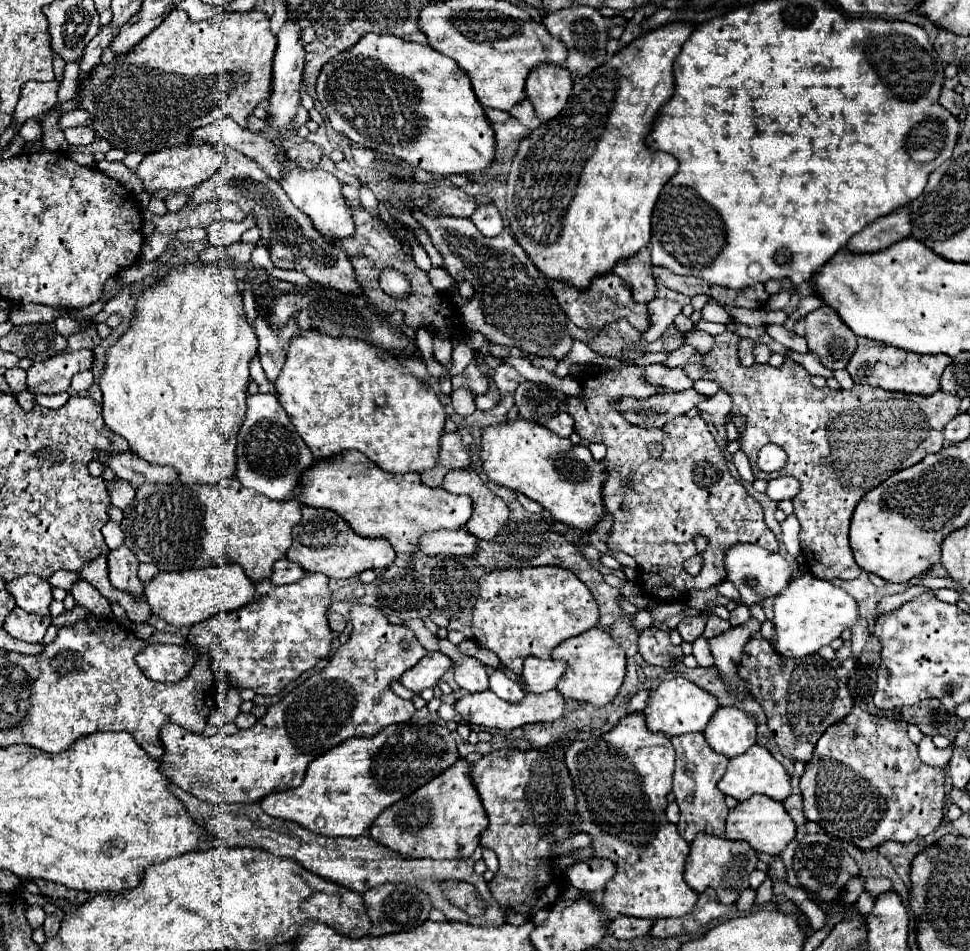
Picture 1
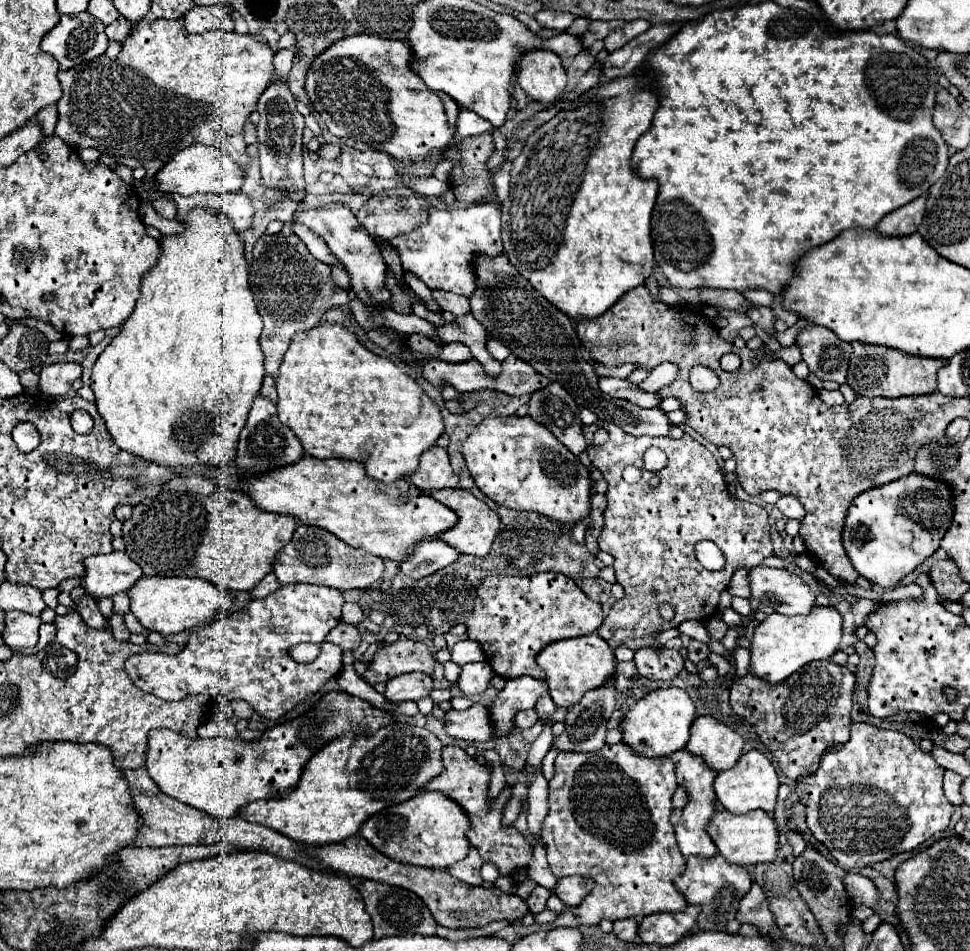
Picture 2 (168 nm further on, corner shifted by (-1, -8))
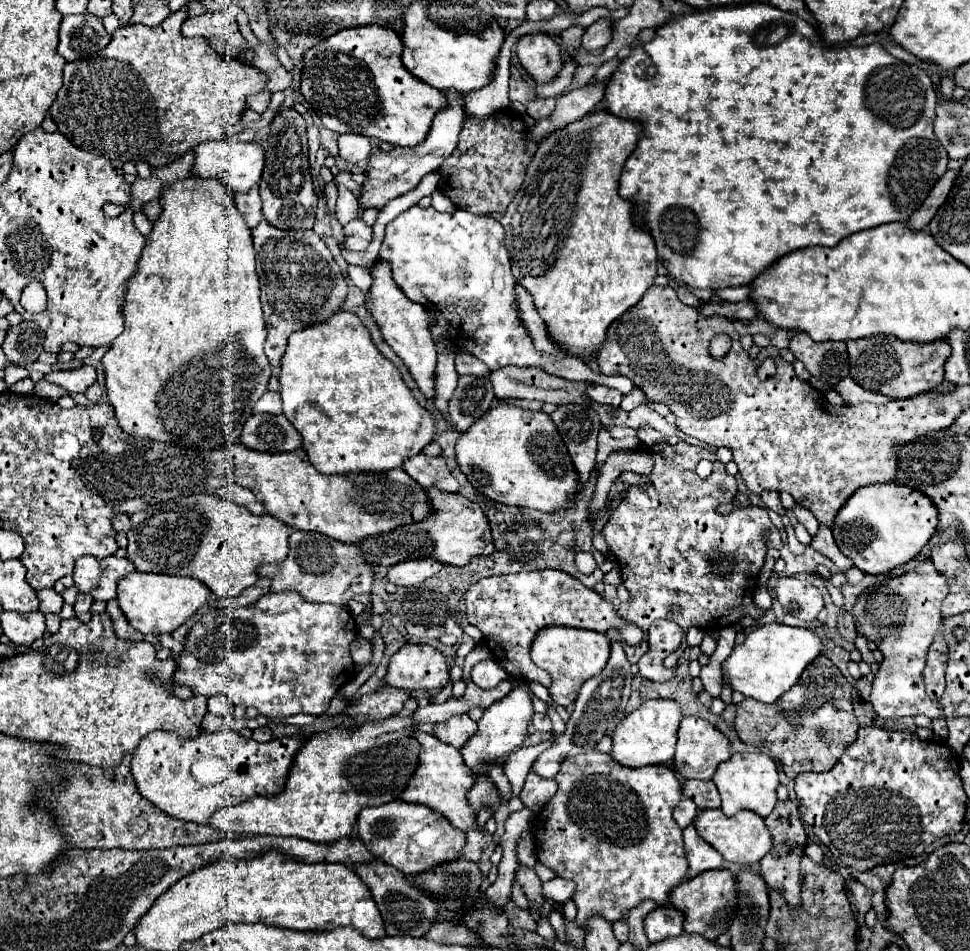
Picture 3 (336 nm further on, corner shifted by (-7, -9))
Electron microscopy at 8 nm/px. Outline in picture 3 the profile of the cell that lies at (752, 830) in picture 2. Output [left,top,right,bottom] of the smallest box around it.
[694,810,772,864]

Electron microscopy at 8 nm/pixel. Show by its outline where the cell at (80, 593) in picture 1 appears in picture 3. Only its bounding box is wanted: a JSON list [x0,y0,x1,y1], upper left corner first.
[74,594,94,622]

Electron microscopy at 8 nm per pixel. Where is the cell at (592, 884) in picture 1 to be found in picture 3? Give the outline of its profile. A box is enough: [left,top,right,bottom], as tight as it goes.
[542,878,576,902]

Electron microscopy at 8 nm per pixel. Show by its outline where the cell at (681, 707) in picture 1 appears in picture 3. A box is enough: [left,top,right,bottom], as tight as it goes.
[610,700,682,768]

